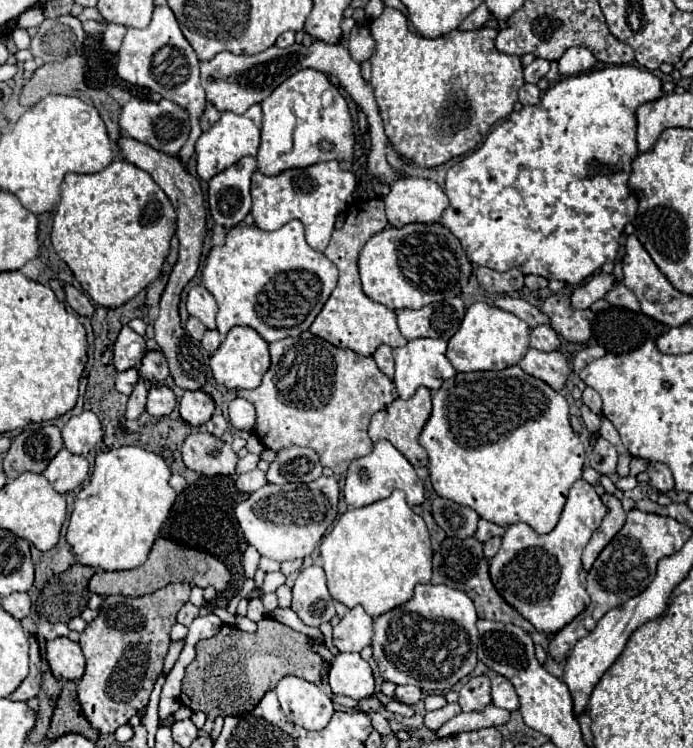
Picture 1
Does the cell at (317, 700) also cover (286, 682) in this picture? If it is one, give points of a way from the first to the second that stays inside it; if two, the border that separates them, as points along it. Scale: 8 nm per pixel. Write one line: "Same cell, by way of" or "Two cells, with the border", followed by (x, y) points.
Same cell, by way of (303, 693)

